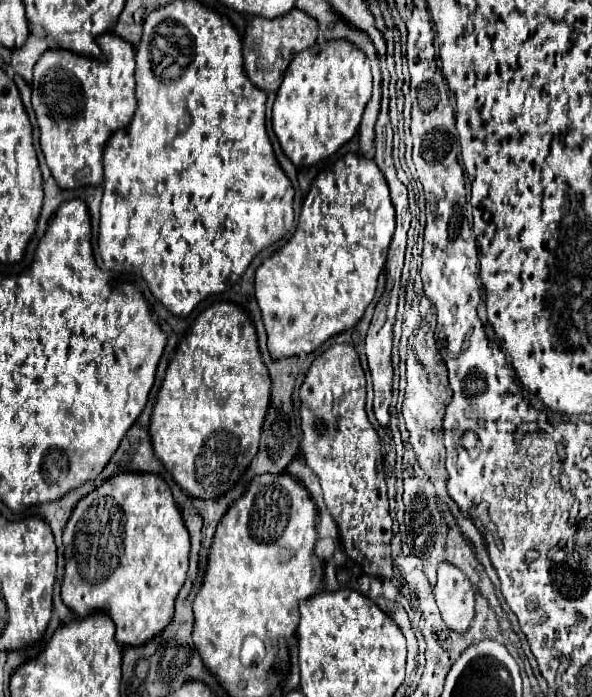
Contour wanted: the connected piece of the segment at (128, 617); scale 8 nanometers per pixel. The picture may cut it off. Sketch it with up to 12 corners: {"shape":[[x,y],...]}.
{"shape":[[121,472],[77,502],[61,598],[121,646],[171,622],[189,534],[171,490]]}

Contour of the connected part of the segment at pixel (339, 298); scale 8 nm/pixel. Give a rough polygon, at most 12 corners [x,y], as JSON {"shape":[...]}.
{"shape":[[373,160],[317,174],[257,268],[275,360],[311,354],[375,296],[395,208]]}

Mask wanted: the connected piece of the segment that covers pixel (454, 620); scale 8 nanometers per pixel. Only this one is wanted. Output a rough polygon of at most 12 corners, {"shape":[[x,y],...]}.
{"shape":[[441,562],[435,602],[445,624],[465,632],[475,616],[473,584]]}

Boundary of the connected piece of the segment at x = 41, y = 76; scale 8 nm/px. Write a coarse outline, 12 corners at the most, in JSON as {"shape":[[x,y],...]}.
{"shape":[[135,48],[45,50],[33,110],[61,188],[103,180],[135,112]]}

